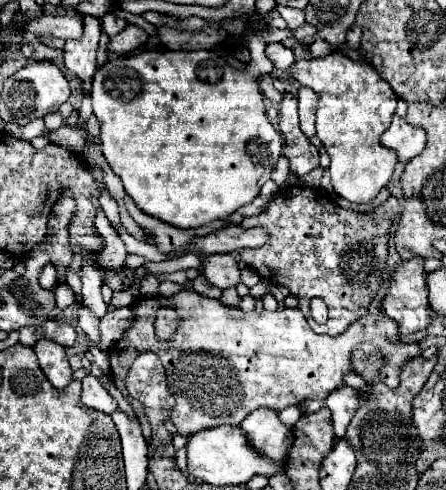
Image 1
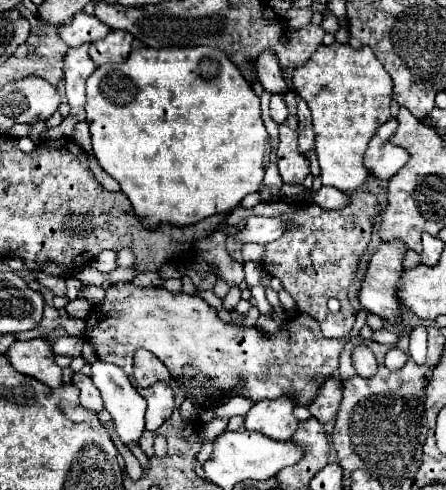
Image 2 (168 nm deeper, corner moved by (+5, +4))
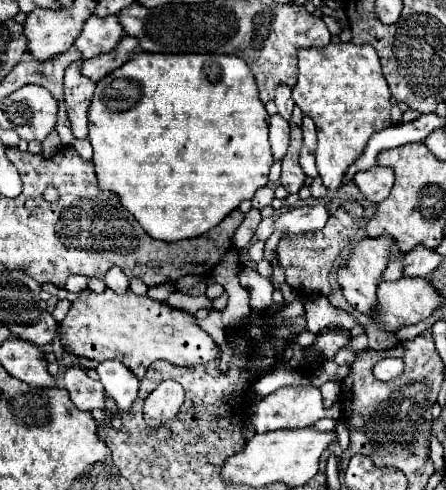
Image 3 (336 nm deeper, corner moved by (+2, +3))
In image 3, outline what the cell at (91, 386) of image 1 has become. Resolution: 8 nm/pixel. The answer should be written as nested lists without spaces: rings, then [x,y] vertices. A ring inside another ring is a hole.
[[[66,369],[64,389],[70,393],[72,403],[80,411],[104,409],[104,389],[100,381],[92,381],[82,369]]]

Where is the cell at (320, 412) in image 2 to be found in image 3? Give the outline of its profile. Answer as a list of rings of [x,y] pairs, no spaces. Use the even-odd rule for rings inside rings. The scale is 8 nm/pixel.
[[[328,381],[328,383],[324,383],[320,387],[320,393],[322,393],[322,403],[328,409],[328,407],[332,407],[338,401],[338,397],[340,397],[340,385],[334,383],[334,381]]]

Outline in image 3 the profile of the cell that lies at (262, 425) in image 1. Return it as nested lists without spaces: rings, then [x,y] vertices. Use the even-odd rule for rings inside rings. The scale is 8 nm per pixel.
[[[314,385],[308,387],[282,387],[270,395],[266,395],[264,399],[260,399],[254,407],[252,413],[252,423],[256,433],[268,433],[268,431],[276,431],[276,429],[284,429],[284,427],[312,427],[318,419],[330,417],[330,419],[338,419],[342,415],[342,405],[334,403],[330,409],[324,409],[322,401],[320,401],[320,391]]]

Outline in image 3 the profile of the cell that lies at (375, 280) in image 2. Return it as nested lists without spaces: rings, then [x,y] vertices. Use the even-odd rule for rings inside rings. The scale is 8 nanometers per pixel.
[[[380,235],[376,239],[368,239],[368,237],[360,239],[356,243],[356,247],[352,249],[348,261],[338,269],[338,285],[344,293],[344,299],[360,313],[366,313],[366,315],[374,313],[376,285],[382,281],[382,271],[388,265],[388,251],[392,245],[394,245],[394,241],[388,235]]]

